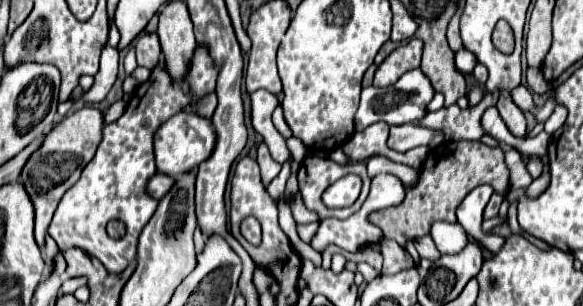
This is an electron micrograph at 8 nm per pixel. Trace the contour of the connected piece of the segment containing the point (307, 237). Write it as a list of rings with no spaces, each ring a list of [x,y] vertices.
[[[312,222],[312,224],[296,224],[296,232],[298,232],[298,236],[304,242],[310,242],[312,236],[316,234],[316,230],[318,230],[318,222]]]

